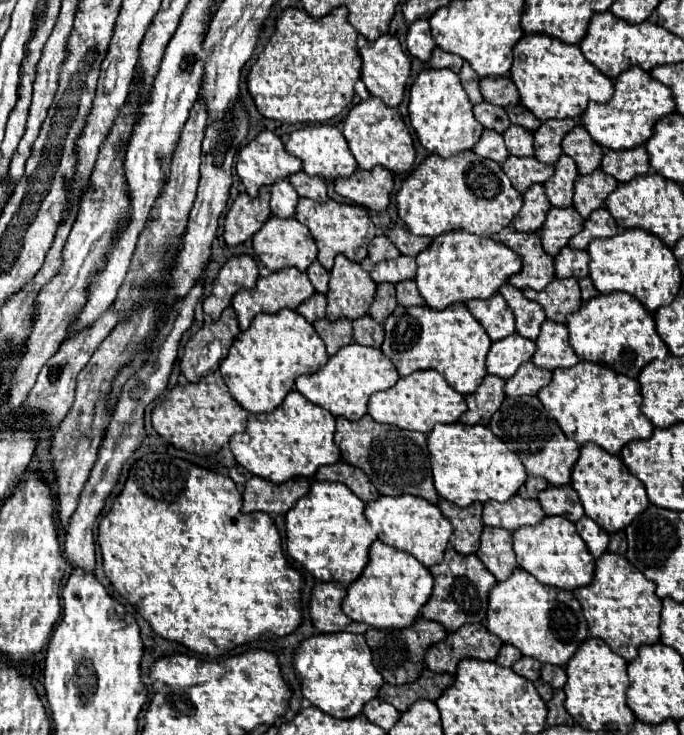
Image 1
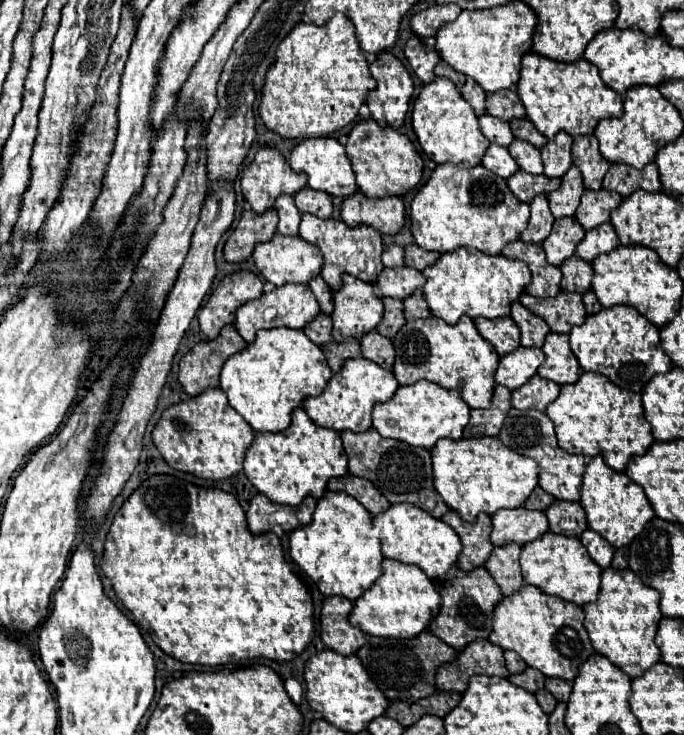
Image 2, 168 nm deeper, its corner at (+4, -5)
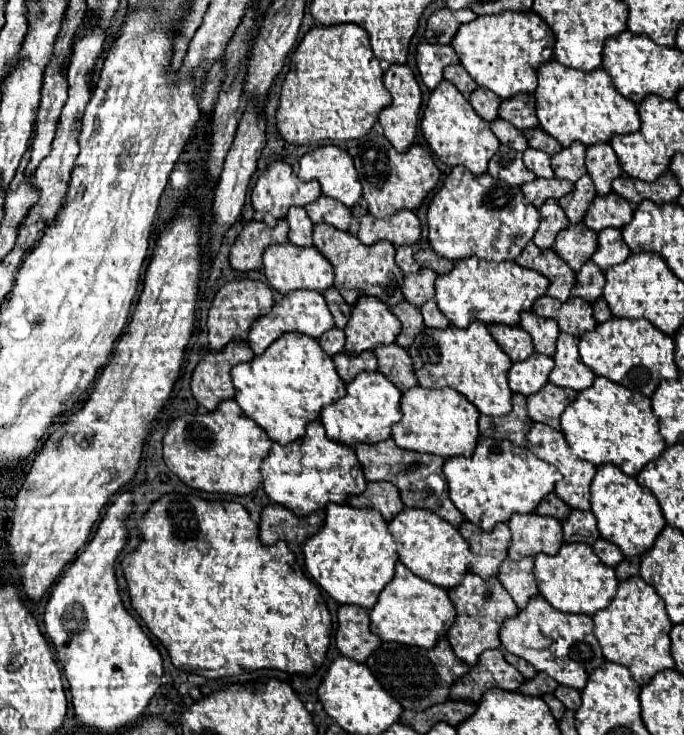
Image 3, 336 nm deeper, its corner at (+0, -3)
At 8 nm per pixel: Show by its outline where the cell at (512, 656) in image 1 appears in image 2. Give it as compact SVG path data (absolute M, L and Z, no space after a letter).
M505 650L503 652L503 656L505 656L505 666L507 666L507 670L511 672L511 674L519 674L521 670L525 670L527 668L527 664L515 654L515 652L511 652L511 650Z

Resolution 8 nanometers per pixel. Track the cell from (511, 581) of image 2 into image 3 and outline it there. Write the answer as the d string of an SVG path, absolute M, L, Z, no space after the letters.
M525 558L519 562L505 560L499 570L499 582L511 594L519 610L527 606L527 602L539 594L535 574L533 574L533 558Z

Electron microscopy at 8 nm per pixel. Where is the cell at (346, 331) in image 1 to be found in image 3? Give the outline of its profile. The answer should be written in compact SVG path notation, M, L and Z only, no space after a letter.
M365 352L365 356L337 354L333 356L333 362L337 366L337 374L345 384L349 384L361 372L377 372L377 358L373 352Z

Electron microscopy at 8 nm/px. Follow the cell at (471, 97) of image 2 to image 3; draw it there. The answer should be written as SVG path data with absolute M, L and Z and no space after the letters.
M477 88L471 96L469 96L469 104L473 106L473 110L487 122L493 122L495 118L499 118L497 110L501 100L497 96L493 96L493 92L489 92L487 88Z

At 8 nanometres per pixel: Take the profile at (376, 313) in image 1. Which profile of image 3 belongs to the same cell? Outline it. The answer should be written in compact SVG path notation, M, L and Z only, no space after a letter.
M409 302L397 304L397 308L393 308L391 312L393 312L393 314L401 320L401 324L403 324L403 330L401 330L399 338L397 338L397 344L399 344L401 348L409 348L409 346L413 344L415 336L425 330L423 316L421 316L419 308L413 306L413 304L409 304Z

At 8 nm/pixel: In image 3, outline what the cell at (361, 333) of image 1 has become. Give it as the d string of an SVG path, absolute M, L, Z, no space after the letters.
M397 344L381 346L375 352L379 360L379 372L387 376L401 392L417 386L417 376L413 372L413 360L407 350L401 350Z

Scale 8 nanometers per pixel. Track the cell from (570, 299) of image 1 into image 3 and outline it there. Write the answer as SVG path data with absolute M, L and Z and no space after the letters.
M541 296L537 298L533 312L537 316L557 320L561 332L567 332L573 336L591 332L597 326L591 304L581 298L569 298L567 302L559 302L559 300L553 300L551 296Z

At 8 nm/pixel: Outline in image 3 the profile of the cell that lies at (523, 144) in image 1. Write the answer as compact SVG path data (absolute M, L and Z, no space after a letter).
M525 150L523 154L523 162L525 166L535 172L539 178L553 178L553 170L551 170L551 164L549 164L549 154L541 152L541 150Z

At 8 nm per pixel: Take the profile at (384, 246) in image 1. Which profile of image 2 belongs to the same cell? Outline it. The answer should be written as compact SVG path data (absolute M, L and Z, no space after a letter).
M397 244L385 246L383 254L381 254L381 262L387 268L399 268L403 264L403 248L397 246Z

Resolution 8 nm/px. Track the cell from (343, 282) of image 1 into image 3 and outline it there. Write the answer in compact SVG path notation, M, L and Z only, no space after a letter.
M367 296L357 302L357 308L353 308L351 320L345 328L345 352L361 354L365 350L375 350L381 344L395 344L399 332L401 322L393 316L393 312L385 308L381 300Z

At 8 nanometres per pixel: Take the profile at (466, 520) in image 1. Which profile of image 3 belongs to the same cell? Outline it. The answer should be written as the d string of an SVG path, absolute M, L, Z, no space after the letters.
M461 524L461 536L469 542L471 552L475 554L469 570L481 578L491 578L499 574L501 562L507 558L511 544L511 530L507 524L497 524L493 532L481 532L475 524Z

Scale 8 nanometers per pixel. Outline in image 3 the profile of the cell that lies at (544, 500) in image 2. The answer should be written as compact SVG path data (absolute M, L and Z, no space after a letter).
M551 492L551 494L545 496L545 500L539 504L537 514L541 514L541 516L551 516L551 518L557 518L559 522L563 522L563 520L571 514L571 508L569 508L565 502L561 502L555 492Z

